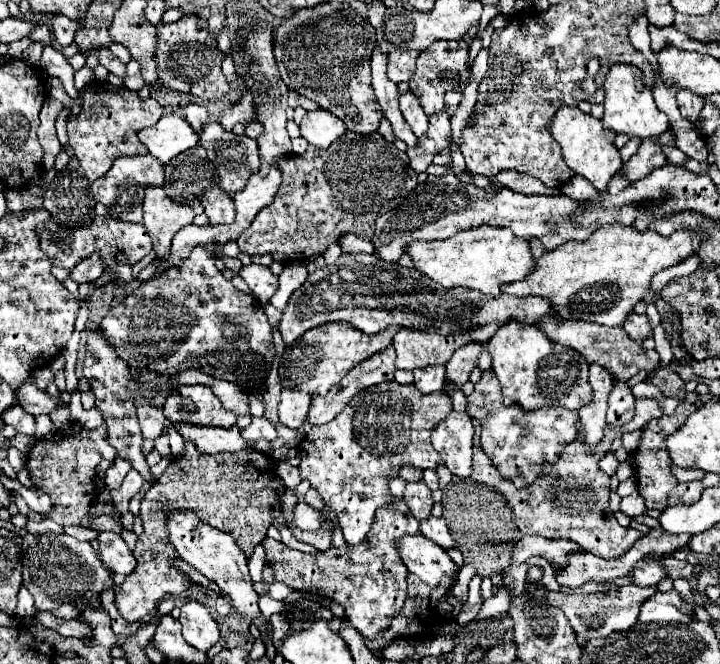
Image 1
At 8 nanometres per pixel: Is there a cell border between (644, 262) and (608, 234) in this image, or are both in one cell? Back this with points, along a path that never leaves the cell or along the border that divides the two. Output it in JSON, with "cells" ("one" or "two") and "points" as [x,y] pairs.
{"cells":"one","points":[[626,253]]}

